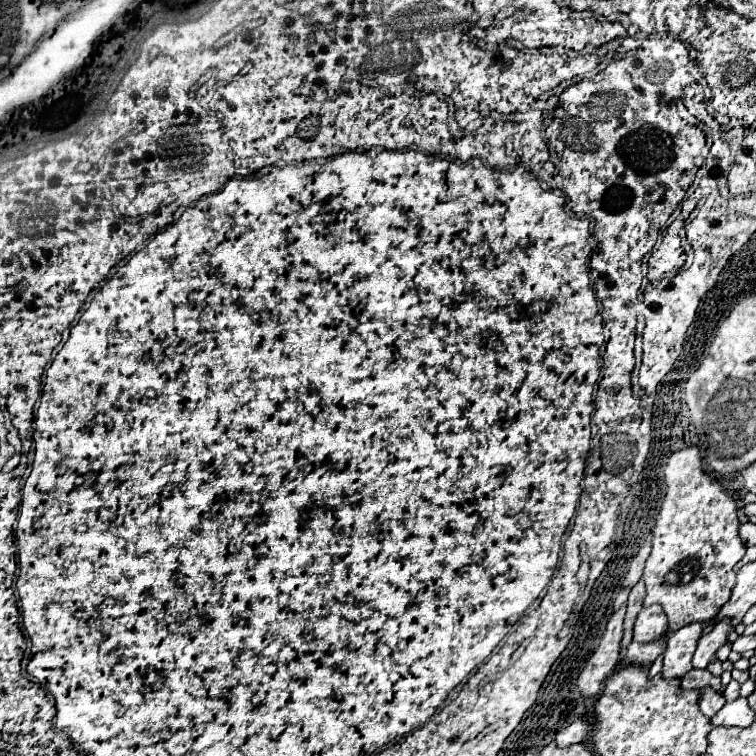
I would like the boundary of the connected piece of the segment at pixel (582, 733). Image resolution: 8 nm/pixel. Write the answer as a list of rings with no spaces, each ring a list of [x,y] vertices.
[[[578,719],[556,735],[556,745],[558,747],[570,747],[574,743],[582,743],[588,737],[588,733],[590,733],[590,725],[584,719]]]

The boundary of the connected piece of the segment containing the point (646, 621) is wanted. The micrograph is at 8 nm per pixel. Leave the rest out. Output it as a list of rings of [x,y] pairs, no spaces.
[[[660,605],[644,607],[634,623],[634,641],[648,643],[656,637],[662,637],[668,631],[668,619]]]

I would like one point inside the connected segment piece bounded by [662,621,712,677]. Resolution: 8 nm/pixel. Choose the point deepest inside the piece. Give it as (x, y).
(678, 656)

